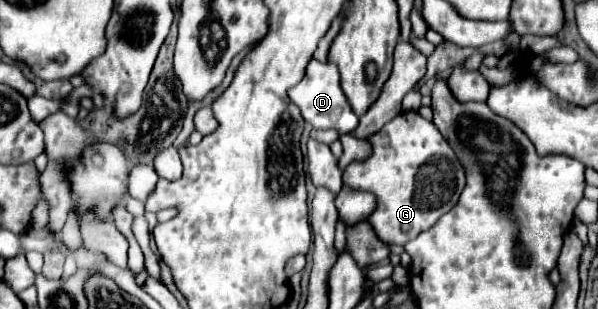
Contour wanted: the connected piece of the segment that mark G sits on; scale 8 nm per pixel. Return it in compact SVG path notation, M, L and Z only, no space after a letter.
M417 111L399 113L391 123L369 135L367 141L371 143L371 155L347 165L343 171L343 185L353 191L373 193L377 207L367 217L367 223L373 225L383 243L405 245L455 207L465 187L463 167L435 123L423 119Z

